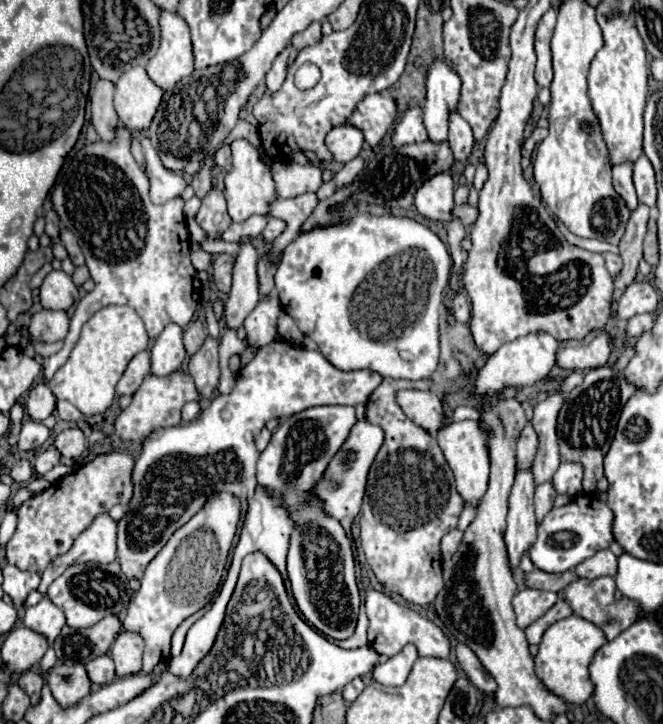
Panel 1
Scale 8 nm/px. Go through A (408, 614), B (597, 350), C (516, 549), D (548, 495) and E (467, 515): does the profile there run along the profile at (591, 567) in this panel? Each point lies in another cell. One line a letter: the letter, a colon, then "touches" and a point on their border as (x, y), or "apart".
A: apart
B: apart
C: apart
D: apart
E: apart

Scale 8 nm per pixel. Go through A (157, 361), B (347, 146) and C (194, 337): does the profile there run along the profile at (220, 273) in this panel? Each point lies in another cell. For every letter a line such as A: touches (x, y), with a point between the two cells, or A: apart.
A: apart
B: apart
C: apart

